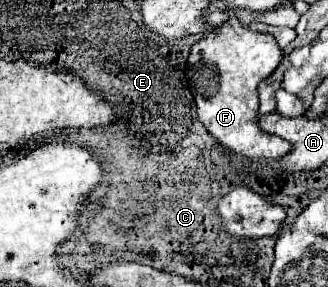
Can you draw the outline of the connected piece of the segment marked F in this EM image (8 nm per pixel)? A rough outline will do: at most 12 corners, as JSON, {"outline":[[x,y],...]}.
{"outline":[[236,18],[196,42],[198,120],[250,160],[290,152],[258,128],[256,86],[282,60]]}

